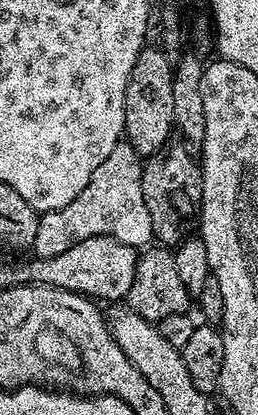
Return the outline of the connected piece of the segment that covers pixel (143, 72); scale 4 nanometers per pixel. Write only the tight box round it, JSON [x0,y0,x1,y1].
[125,45,174,156]

